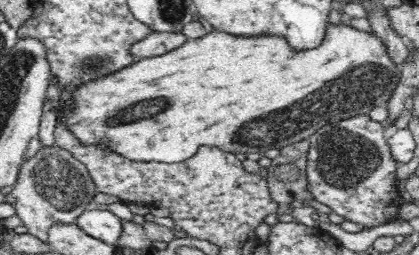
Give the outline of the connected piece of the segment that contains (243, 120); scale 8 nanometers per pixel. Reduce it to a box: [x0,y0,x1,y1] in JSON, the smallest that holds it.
[64,22,400,163]

